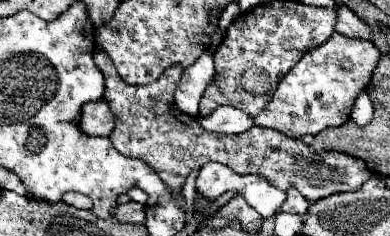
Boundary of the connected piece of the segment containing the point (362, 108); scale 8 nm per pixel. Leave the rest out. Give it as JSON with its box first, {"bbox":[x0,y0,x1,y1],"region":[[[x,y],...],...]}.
{"bbox":[351,89,373,125],"region":[[[367,89],[361,91],[361,95],[357,95],[357,103],[353,105],[353,113],[351,113],[351,119],[357,123],[357,125],[367,125],[371,119],[373,119],[373,103],[369,99],[369,93]]]}

